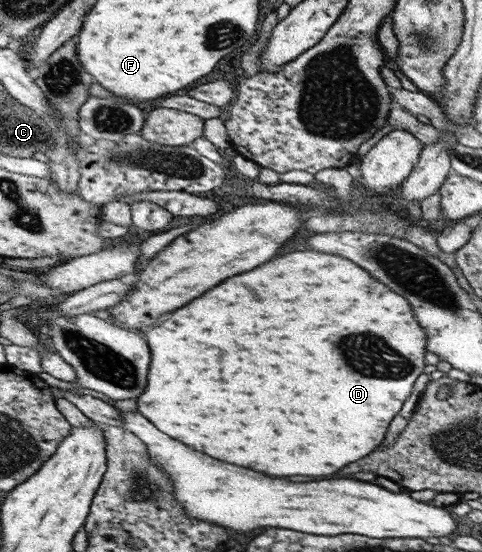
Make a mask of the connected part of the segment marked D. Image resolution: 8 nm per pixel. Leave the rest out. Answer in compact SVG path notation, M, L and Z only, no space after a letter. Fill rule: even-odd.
M295 251L281 255L279 259L271 259L261 267L245 271L241 275L233 275L213 289L205 291L201 297L189 301L179 307L165 319L161 325L149 329L144 341L149 345L149 369L147 383L141 395L135 400L137 411L149 419L159 431L165 435L179 439L181 443L207 453L209 457L233 463L233 465L253 465L251 469L275 475L275 477L293 477L293 475L333 475L343 465L353 463L365 457L375 445L381 443L385 431L389 427L389 419L399 412L403 402L410 396L413 383L421 375L425 366L425 335L419 327L413 311L401 295L383 287L367 273L363 273L357 265L347 259L335 255L321 255L313 251Z

